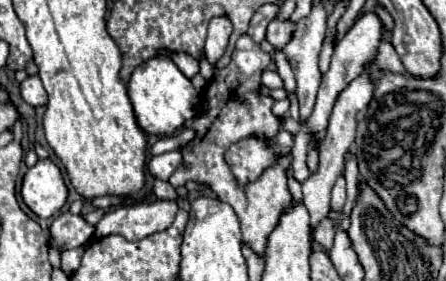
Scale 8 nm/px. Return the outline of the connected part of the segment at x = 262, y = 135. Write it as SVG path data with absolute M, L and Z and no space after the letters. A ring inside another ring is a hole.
M239 37L231 62L227 67L215 71L215 77L209 81L209 85L205 89L207 109L201 115L197 115L195 119L191 119L191 123L183 125L183 129L195 131L195 139L189 141L181 149L183 163L173 171L173 175L169 179L169 183L173 187L185 185L187 181L209 185L221 201L225 201L233 207L233 211L237 213L237 217L241 221L243 243L247 243L259 255L265 253L269 233L275 229L283 209L291 203L291 193L287 187L287 167L289 167L291 159L289 159L289 155L279 155L275 159L275 163L271 167L267 167L267 171L263 171L263 175L259 179L239 185L229 163L225 161L225 151L233 143L247 139L251 135L255 135L259 139L275 139L275 135L279 133L279 117L273 115L273 111L271 111L275 99L261 93L261 85L263 85L261 76L263 71L269 67L269 63L271 63L271 55L265 53L259 47L259 43L255 43L251 37ZM238 54L253 57L254 65L252 66L249 57L245 57L244 60L244 57L242 58Z

